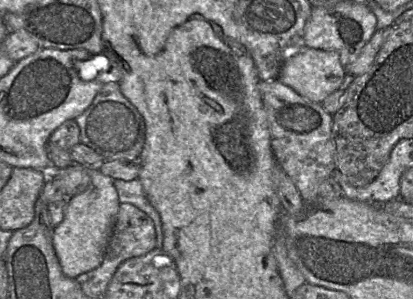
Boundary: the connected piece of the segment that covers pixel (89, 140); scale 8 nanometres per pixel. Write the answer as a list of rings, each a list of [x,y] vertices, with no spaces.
[[[119,83],[104,84],[93,102],[74,120],[80,129],[80,142],[100,154],[104,161],[139,159],[146,138],[145,122],[122,94]]]

